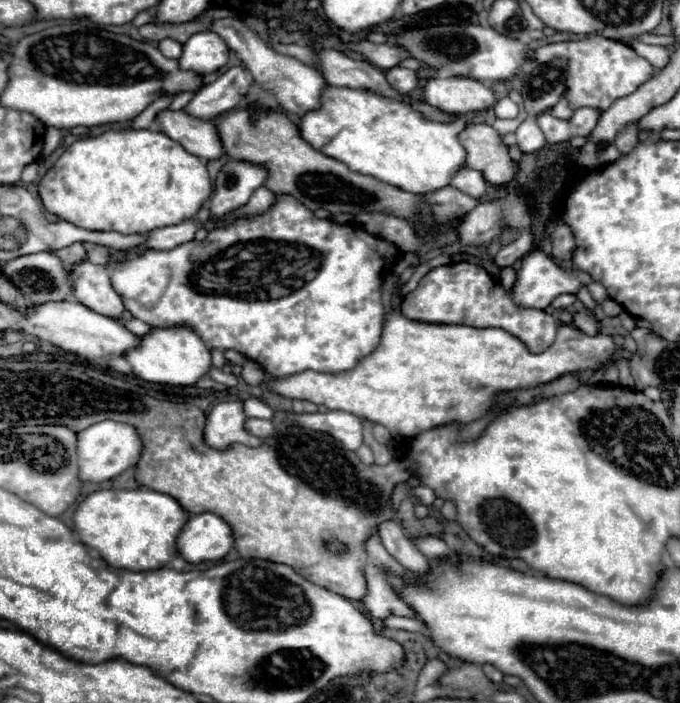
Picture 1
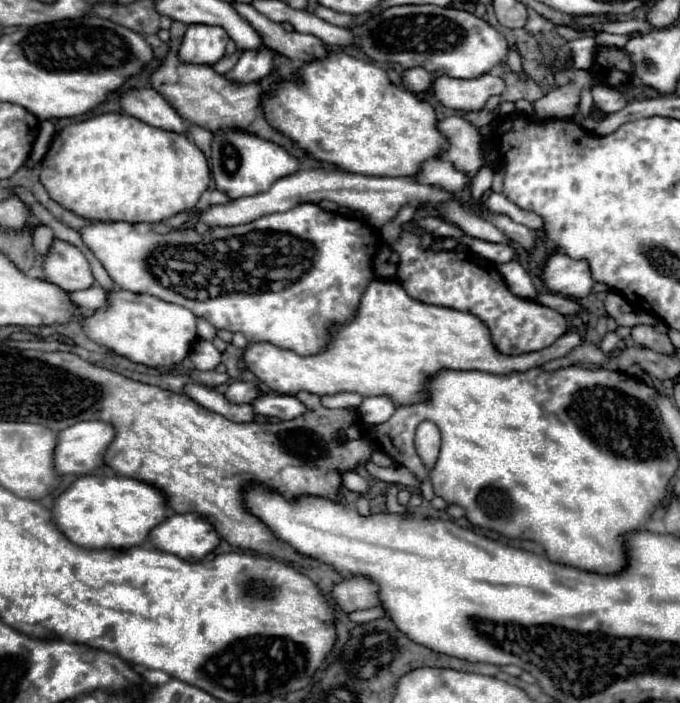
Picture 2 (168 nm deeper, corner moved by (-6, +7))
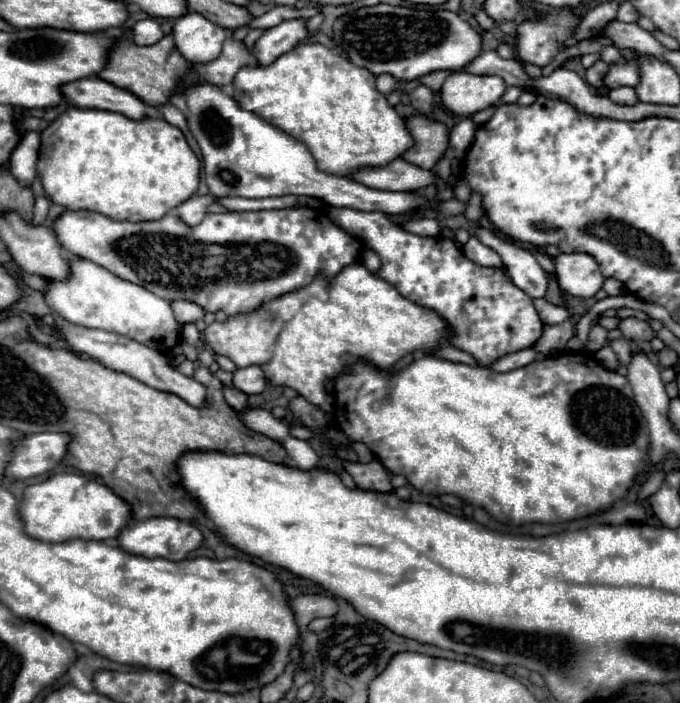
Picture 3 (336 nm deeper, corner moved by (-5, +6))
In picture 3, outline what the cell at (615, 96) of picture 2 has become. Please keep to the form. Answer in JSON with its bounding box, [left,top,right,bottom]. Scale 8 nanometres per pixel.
[609,87,637,105]

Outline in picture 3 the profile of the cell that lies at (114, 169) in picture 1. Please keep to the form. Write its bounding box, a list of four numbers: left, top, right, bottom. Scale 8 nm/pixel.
[37,107,201,221]

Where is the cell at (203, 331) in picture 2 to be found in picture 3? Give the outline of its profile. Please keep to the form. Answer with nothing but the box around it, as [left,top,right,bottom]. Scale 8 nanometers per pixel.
[171,301,205,325]

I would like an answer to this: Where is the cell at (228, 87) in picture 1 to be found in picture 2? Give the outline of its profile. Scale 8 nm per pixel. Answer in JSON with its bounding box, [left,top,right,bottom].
[228,46,276,84]

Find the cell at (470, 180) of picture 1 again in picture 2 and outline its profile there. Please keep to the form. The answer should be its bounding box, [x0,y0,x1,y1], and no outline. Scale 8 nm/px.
[412,158,470,192]

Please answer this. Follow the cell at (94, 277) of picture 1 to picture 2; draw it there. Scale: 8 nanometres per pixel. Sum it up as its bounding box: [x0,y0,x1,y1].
[42,238,94,292]

